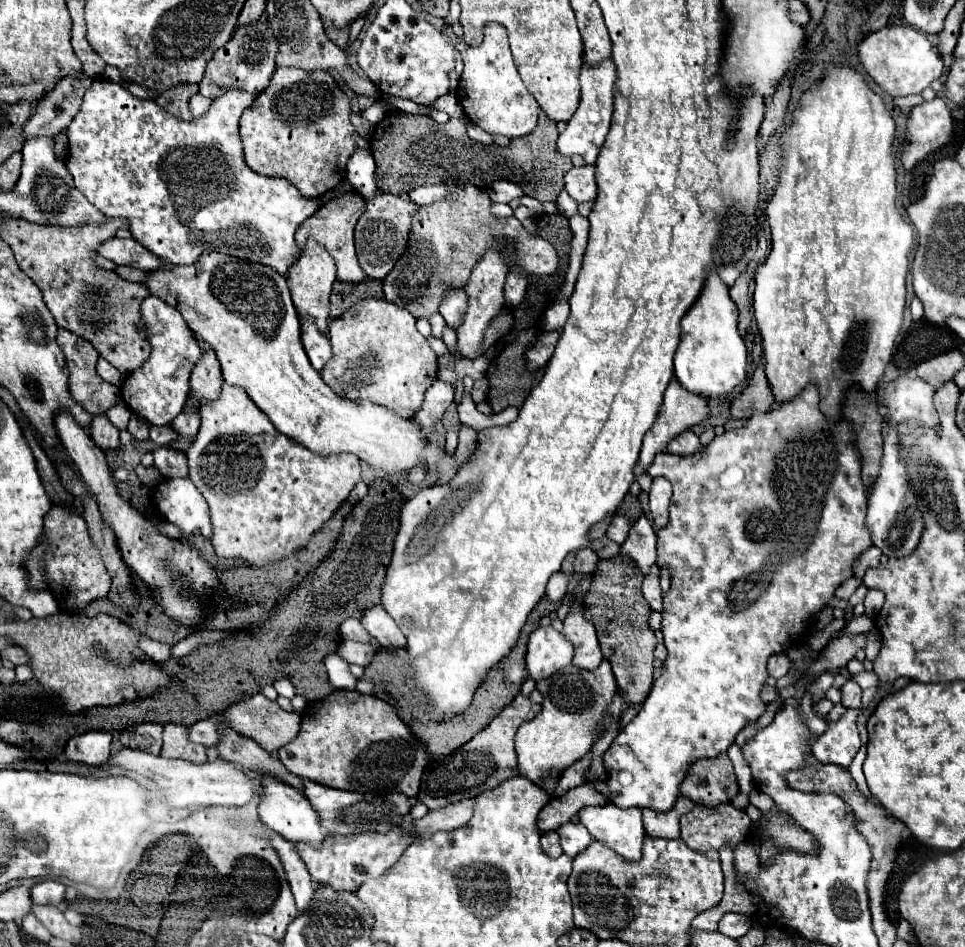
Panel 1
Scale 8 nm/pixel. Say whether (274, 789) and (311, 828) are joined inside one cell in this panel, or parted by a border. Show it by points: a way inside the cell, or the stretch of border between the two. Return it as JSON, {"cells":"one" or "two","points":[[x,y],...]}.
{"cells":"one","points":[[294,811]]}

